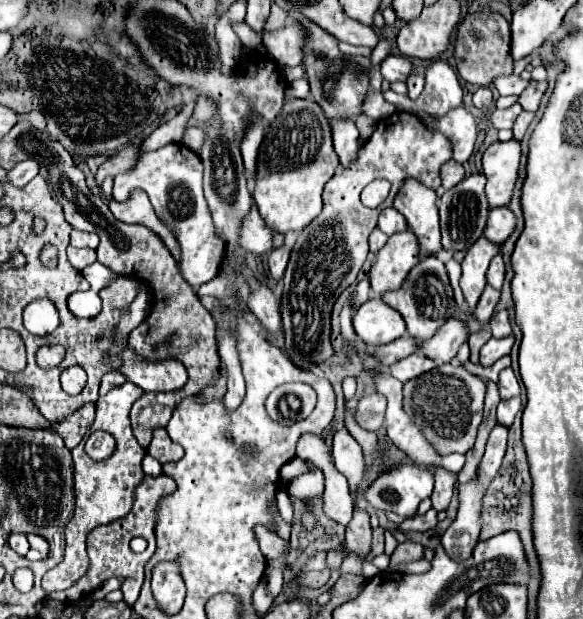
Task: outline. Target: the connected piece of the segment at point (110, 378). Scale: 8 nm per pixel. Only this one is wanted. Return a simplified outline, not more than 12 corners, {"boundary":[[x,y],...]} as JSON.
{"boundary":[[105,373],[99,395],[105,395],[117,385],[125,383],[119,373]]}

